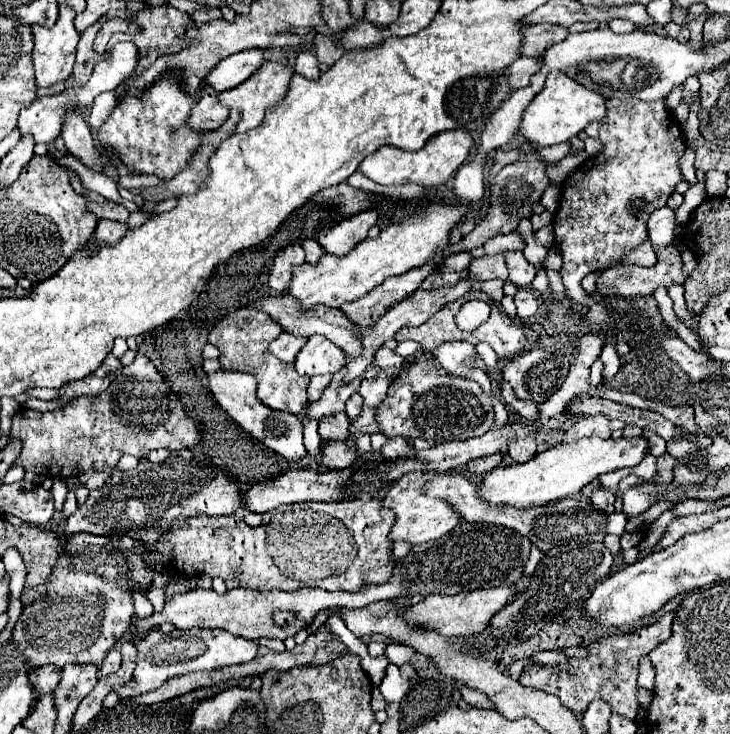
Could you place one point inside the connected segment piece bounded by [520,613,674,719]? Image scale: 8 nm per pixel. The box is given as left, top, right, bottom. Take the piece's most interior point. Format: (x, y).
(609, 672)

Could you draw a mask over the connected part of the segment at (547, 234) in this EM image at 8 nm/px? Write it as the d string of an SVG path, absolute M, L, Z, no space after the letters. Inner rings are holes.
M546 225L546 227L542 227L538 233L536 233L536 241L540 243L540 245L544 245L544 247L552 247L554 245L554 229L552 229L552 225Z

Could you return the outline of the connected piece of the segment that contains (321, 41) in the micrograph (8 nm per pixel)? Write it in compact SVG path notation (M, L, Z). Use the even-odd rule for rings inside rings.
M318 35L316 37L316 57L320 63L324 65L334 65L342 55L344 55L344 47L336 45L328 35Z

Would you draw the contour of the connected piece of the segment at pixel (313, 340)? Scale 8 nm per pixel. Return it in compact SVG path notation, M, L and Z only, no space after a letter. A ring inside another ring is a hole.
M312 335L308 343L298 351L294 359L294 367L300 375L314 377L314 375L324 375L324 373L336 373L342 369L346 361L346 353L330 343L322 335Z

